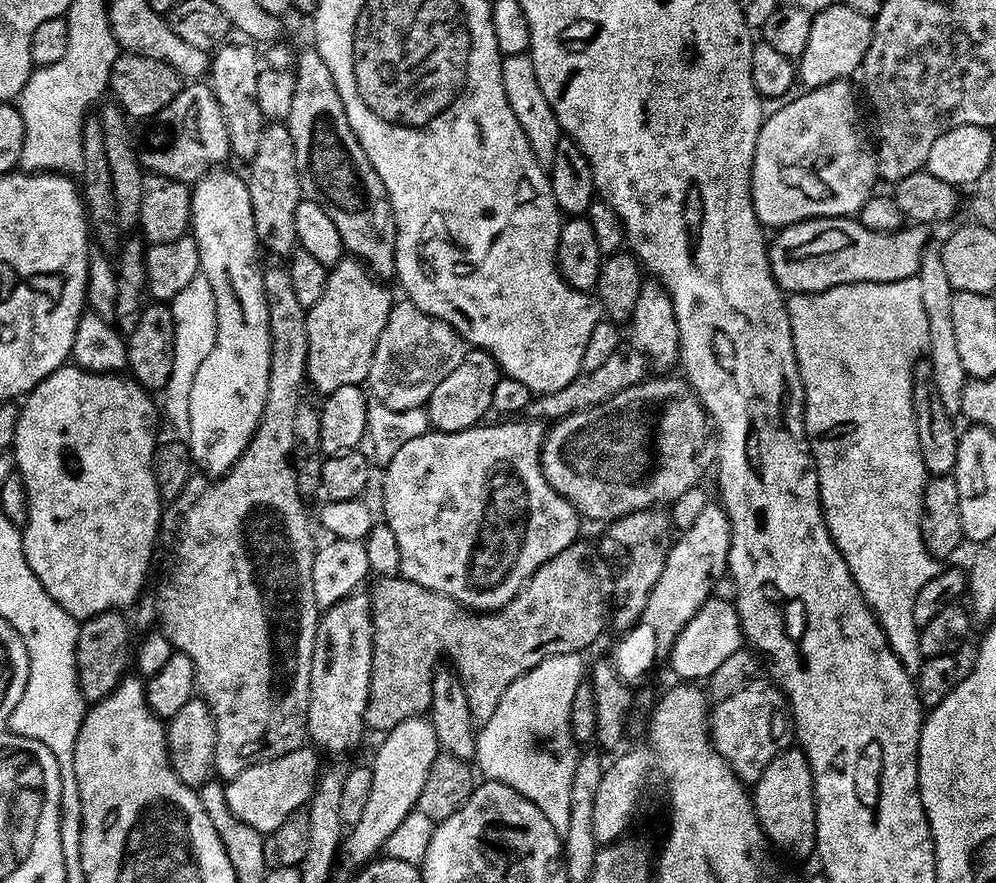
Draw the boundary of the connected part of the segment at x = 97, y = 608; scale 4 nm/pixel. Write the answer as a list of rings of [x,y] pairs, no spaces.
[[[65,366],[33,388],[23,397],[19,405],[20,417],[16,423],[16,439],[14,441],[14,468],[20,473],[28,495],[28,522],[23,525],[24,553],[26,562],[30,562],[30,570],[42,582],[46,594],[66,610],[78,622],[89,620],[94,614],[102,614],[113,610],[128,610],[141,599],[140,591],[144,588],[144,579],[148,576],[148,567],[152,564],[152,547],[158,544],[160,530],[160,514],[162,501],[152,473],[152,456],[156,452],[156,412],[158,404],[145,389],[135,380],[124,374],[88,372],[77,366]]]

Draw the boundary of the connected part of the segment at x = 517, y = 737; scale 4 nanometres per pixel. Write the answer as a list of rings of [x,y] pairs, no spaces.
[[[567,652],[546,658],[541,664],[534,666],[525,676],[515,680],[506,694],[502,694],[498,710],[494,710],[494,714],[482,725],[476,737],[474,764],[479,775],[481,772],[481,777],[502,782],[534,802],[534,806],[538,806],[538,810],[546,814],[546,822],[550,822],[550,826],[554,826],[554,830],[562,838],[566,834],[566,826],[570,826],[570,782],[574,782],[574,766],[578,759],[573,738],[568,732],[568,715],[574,690],[578,690],[586,676],[584,658],[579,652]]]

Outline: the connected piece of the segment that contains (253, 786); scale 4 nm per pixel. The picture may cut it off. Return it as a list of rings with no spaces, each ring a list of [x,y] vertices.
[[[301,746],[242,770],[242,774],[224,784],[226,806],[230,806],[230,814],[246,822],[246,826],[254,826],[254,830],[259,832],[267,834],[278,830],[286,818],[301,811],[312,797],[316,781],[322,775],[319,758],[315,747]]]

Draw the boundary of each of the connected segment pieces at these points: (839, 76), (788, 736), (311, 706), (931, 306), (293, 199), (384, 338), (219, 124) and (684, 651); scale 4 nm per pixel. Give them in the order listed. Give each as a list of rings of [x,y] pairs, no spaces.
[[[834,2],[829,8],[815,13],[810,26],[810,39],[806,41],[806,50],[802,50],[802,54],[798,58],[798,80],[805,89],[817,88],[818,86],[826,86],[835,80],[848,80],[851,72],[854,73],[859,69],[860,64],[864,60],[866,50],[870,46],[870,38],[872,37],[872,20],[856,11],[850,10],[847,2]]]
[[[768,678],[751,680],[742,690],[730,694],[730,698],[715,701],[710,708],[708,727],[712,745],[745,786],[754,786],[762,778],[762,770],[789,747],[794,736],[788,698]]]
[[[357,590],[334,606],[323,609],[320,622],[316,625],[310,670],[312,685],[308,699],[307,739],[321,753],[348,752],[363,738],[371,673],[372,598],[367,591]]]
[[[929,246],[924,250],[920,260],[920,285],[922,286],[922,306],[926,309],[926,326],[928,327],[928,343],[926,359],[932,371],[934,386],[938,386],[938,398],[942,398],[942,406],[950,414],[959,413],[962,406],[962,390],[970,377],[962,366],[962,357],[958,355],[958,341],[954,335],[954,298],[946,269],[942,267],[939,247]]]
[[[268,122],[262,130],[262,139],[258,142],[258,151],[247,165],[246,179],[250,190],[250,206],[254,214],[254,230],[259,247],[276,256],[287,258],[297,247],[294,230],[294,210],[302,198],[298,162],[294,154],[294,138],[290,138],[287,123]]]
[[[407,298],[397,299],[370,362],[367,391],[382,402],[382,406],[390,406],[390,410],[410,410],[427,405],[430,394],[434,394],[434,386],[462,362],[465,351],[464,339],[446,322],[426,314]]]
[[[192,82],[187,86],[181,87],[179,94],[170,101],[168,105],[161,111],[156,113],[155,116],[151,117],[147,121],[148,124],[145,126],[141,132],[135,137],[134,143],[136,145],[136,155],[140,157],[140,165],[144,167],[149,173],[165,176],[166,178],[174,178],[175,180],[180,180],[183,184],[189,186],[196,183],[196,181],[201,180],[207,172],[212,171],[213,168],[223,165],[225,163],[224,159],[229,159],[231,148],[230,148],[230,138],[226,134],[226,122],[222,118],[222,106],[218,106],[218,98],[214,98],[211,87],[204,82]]]
[[[709,597],[700,607],[698,614],[683,627],[682,633],[675,639],[674,646],[669,652],[668,666],[671,666],[678,676],[676,678],[681,681],[705,681],[743,645],[743,632],[735,603],[731,599],[724,600],[718,597]]]

